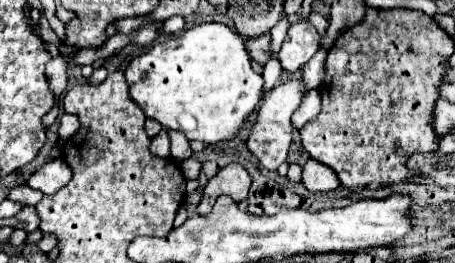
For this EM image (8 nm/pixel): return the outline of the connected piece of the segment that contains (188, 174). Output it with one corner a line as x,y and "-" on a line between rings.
193,157
184,160
181,164
182,173
187,180
197,179
200,174
201,167
201,163

